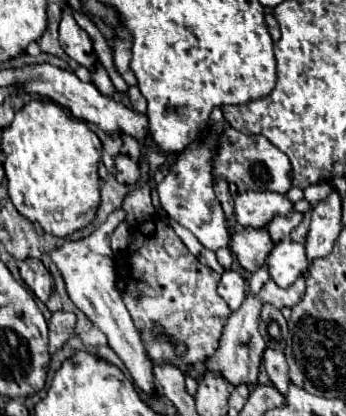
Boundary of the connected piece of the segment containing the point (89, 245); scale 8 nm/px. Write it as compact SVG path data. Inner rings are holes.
M118 209L114 211L106 223L102 223L94 233L90 233L84 239L78 241L66 241L62 247L52 249L50 259L54 261L54 265L58 267L64 283L66 283L66 291L72 299L72 303L106 335L108 345L116 351L116 355L122 359L122 363L126 365L126 369L130 371L134 383L150 393L154 389L154 381L152 381L152 363L148 361L146 349L142 347L142 341L138 337L138 331L130 319L130 313L124 305L122 293L118 291L118 277L116 277L116 267L114 267L114 253L110 247L110 235L116 229L118 223L124 221L124 211Z

